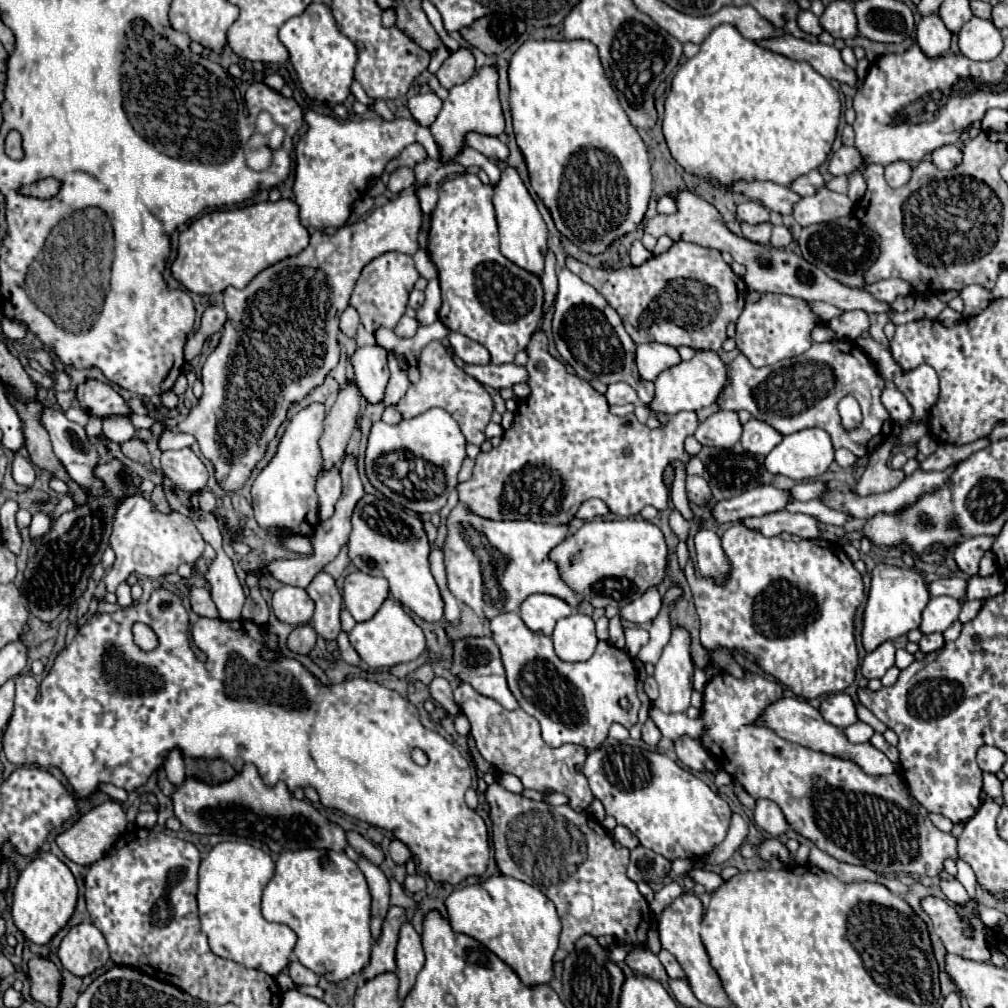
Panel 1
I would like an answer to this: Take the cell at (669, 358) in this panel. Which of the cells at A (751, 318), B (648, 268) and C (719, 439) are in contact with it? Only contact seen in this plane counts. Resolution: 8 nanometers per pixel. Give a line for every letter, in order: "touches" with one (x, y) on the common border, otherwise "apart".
A: apart
B: touches (659, 342)
C: apart

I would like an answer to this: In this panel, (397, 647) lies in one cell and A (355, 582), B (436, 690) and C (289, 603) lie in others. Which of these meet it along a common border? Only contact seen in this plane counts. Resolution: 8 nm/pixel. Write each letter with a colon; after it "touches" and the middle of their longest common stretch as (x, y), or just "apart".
A: touches (375, 612)
B: apart
C: apart

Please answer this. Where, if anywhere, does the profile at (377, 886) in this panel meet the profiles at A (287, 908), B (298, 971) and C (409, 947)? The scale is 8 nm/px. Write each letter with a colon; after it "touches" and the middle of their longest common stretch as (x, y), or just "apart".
A: touches (370, 896)
B: apart
C: apart

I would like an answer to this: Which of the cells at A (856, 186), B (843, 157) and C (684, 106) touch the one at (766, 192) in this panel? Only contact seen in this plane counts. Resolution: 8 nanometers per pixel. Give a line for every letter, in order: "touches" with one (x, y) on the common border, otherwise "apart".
A: apart
B: apart
C: touches (758, 180)

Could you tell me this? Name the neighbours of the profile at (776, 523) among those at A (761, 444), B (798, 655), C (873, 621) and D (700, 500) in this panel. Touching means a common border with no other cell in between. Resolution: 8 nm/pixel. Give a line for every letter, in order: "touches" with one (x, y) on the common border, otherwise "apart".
A: apart
B: touches (758, 531)
C: apart
D: apart

